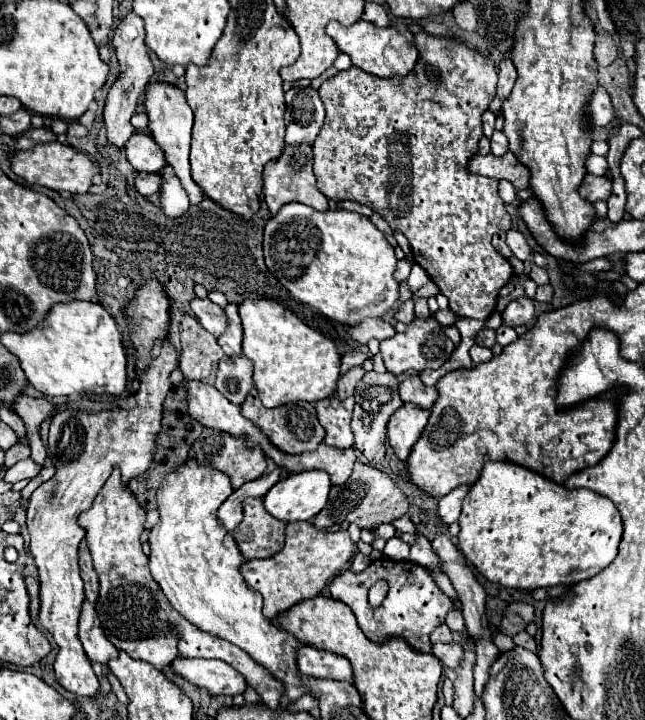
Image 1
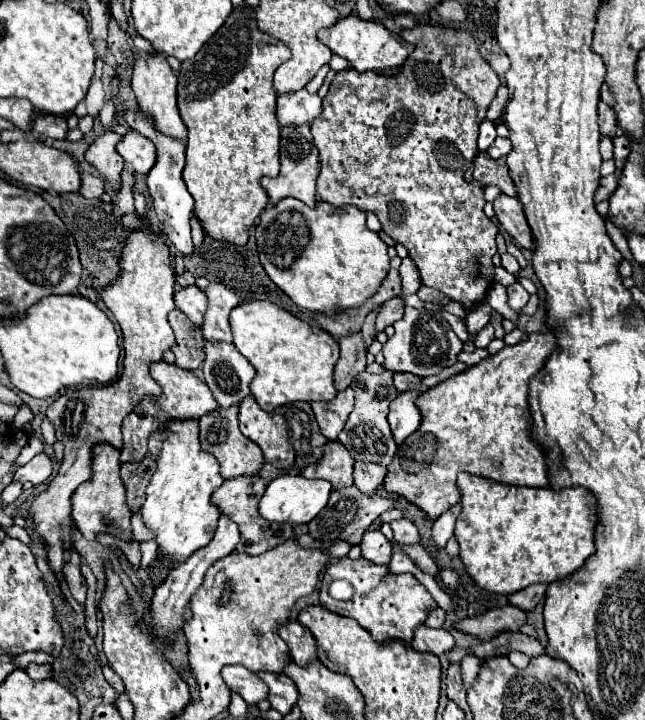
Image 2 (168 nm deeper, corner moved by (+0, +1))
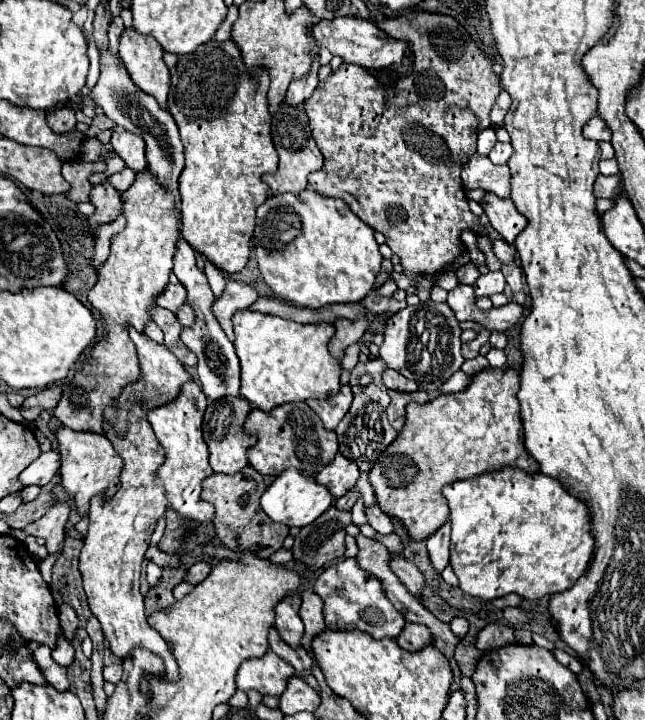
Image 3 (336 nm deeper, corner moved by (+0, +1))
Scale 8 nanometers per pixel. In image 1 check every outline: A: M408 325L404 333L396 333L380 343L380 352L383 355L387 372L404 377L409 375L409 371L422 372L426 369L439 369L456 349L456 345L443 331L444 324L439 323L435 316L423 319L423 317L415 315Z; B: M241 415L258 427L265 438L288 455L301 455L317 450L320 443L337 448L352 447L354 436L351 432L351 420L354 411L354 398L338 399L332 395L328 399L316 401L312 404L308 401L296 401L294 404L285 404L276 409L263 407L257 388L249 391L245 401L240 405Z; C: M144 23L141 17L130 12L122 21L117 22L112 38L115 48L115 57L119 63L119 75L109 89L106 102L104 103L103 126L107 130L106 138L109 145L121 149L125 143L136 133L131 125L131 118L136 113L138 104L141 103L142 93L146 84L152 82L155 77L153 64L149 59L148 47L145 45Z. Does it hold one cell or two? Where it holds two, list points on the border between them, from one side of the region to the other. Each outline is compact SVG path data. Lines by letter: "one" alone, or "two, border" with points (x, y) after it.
A: one
B: two, border (314, 404), (316, 418), (325, 432), (324, 441)
C: one

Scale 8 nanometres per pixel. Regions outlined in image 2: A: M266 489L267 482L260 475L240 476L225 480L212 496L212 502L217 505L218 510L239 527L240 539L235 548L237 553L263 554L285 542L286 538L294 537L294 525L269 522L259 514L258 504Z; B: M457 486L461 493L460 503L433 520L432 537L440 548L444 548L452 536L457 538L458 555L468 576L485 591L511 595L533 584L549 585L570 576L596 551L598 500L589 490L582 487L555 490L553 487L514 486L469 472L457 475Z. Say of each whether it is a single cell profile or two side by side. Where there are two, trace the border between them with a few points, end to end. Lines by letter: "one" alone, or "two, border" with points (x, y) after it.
A: one
B: two, border (460, 502), (461, 509), (455, 520), (454, 535)

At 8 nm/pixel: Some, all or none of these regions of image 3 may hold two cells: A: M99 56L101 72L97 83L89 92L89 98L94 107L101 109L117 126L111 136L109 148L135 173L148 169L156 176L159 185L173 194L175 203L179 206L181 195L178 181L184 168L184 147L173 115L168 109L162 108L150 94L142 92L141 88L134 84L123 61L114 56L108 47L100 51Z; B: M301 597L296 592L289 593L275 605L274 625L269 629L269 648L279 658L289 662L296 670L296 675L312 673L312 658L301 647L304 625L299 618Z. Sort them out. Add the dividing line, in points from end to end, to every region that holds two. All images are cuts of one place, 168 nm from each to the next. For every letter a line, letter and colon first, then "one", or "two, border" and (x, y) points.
A: two, border (117, 128), (126, 129), (138, 134), (142, 138), (145, 145), (146, 166), (148, 168)
B: two, border (274, 625), (276, 632), (285, 641), (290, 645), (300, 646)

